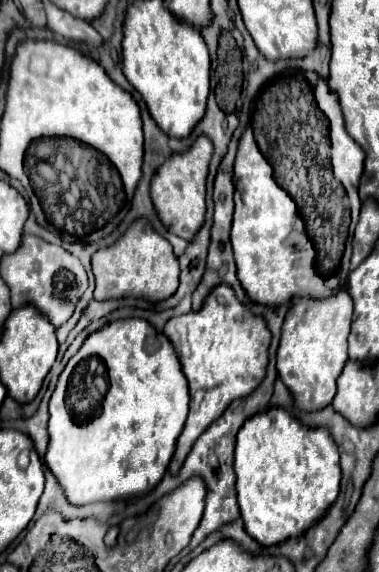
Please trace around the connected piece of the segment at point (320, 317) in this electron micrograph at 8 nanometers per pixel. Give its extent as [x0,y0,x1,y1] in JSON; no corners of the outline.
[278,290,352,412]

